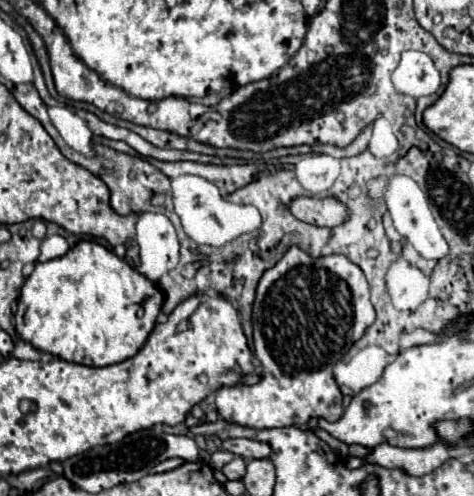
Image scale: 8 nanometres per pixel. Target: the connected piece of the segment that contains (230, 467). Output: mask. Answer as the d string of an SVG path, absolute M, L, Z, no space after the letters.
M233 458L229 464L223 466L223 474L229 480L241 480L245 476L245 460L243 458Z

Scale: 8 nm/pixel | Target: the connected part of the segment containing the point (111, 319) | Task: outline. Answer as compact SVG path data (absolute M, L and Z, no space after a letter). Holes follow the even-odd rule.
M79 242L65 256L35 264L33 274L25 280L19 294L15 330L33 348L59 356L67 362L77 362L85 366L111 366L137 354L137 350L145 344L145 338L157 322L161 304L163 292L155 282L147 280L143 274L133 270L123 258L117 258L111 250L103 248L101 244ZM139 308L143 308L141 318L137 316Z

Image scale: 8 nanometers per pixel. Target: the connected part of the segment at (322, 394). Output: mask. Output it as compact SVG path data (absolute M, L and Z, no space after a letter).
M291 246L283 258L263 272L253 302L253 350L261 358L263 372L253 386L221 386L215 406L223 420L237 422L247 428L285 428L301 426L311 418L335 422L343 414L343 394L333 378L333 366L375 322L375 310L369 300L369 284L363 270L343 254L313 258L299 246Z

